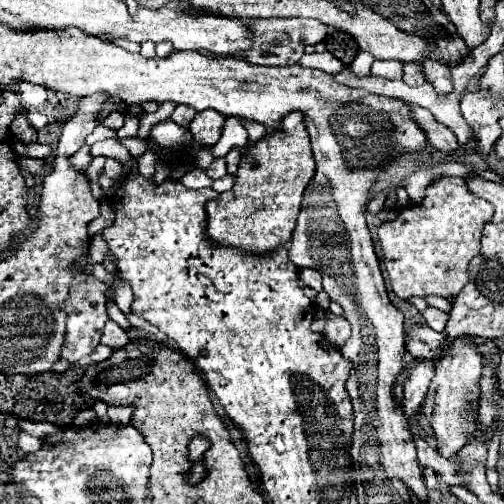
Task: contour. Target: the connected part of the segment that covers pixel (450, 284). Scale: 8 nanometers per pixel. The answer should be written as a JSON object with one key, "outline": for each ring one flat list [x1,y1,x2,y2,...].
{"outline":[[442,178,426,188,418,204,396,210,394,220,378,226,392,292,402,300,412,296,456,298,470,280,468,266,480,254,482,230,492,214,492,204,476,198,464,178]]}

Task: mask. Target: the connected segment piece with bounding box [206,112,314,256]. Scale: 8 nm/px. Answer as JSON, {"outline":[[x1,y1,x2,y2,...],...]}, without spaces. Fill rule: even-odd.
{"outline":[[298,112,288,114,282,128,284,130,256,142,244,154,232,190,206,202,206,236,216,244,264,256,292,238,304,188,314,176,314,158,308,132]]}

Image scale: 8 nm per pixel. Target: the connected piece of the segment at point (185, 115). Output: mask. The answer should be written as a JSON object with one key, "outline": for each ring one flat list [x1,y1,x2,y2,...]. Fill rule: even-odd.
{"outline":[[178,104,176,106,176,110,174,110,174,114,172,114,172,118,174,118,174,122,178,122,180,126,188,126,190,124,190,120,196,116,196,110,192,110,190,106,184,106,184,104]]}

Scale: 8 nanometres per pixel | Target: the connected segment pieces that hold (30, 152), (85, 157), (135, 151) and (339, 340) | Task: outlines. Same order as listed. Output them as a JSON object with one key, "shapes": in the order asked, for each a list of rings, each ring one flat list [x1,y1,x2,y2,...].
{"shapes":[[[16,142,14,148,16,148,16,152,20,156,30,156,30,158,50,158,54,154,54,150,50,146,44,146,44,144,38,144,38,142,32,144,32,146,26,146,22,142]],[[82,146,76,154,72,154,70,166,76,168,76,170,80,170,80,172,84,172,84,170,88,168,90,160,92,160,92,156,90,156,90,146]],[[136,136,118,141,126,147,129,152,132,152,134,158,138,158,144,150,147,150,146,141,140,140,140,138,136,138]],[[330,316,330,322,324,328,324,336,328,338,328,342,336,344,338,348,342,348,348,342,350,334,352,334,352,328,350,328,350,322,346,318]]]}

